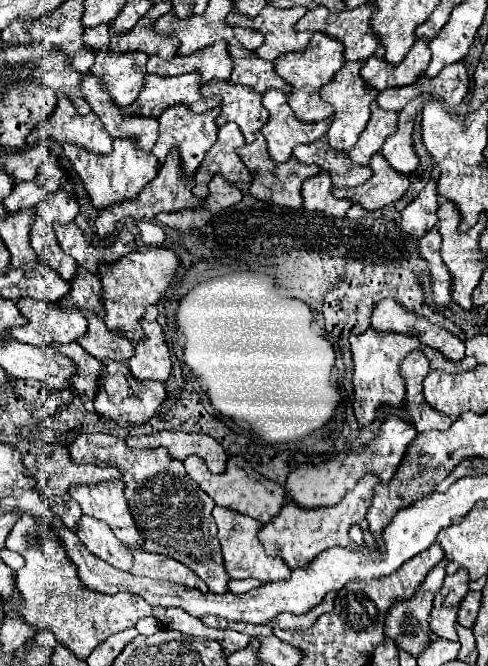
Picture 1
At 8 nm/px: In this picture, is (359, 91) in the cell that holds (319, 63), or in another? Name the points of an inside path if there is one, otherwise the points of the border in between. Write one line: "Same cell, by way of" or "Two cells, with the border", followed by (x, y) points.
Two cells, with the border (330, 119), (333, 115), (333, 107), (320, 97), (320, 89), (332, 80), (332, 77), (344, 66), (345, 62)

